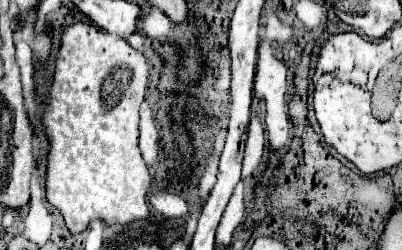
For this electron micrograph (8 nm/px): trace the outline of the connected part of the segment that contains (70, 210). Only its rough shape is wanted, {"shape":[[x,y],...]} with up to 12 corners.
{"shape":[[63,30],[43,126],[73,234],[153,216],[147,58]]}

